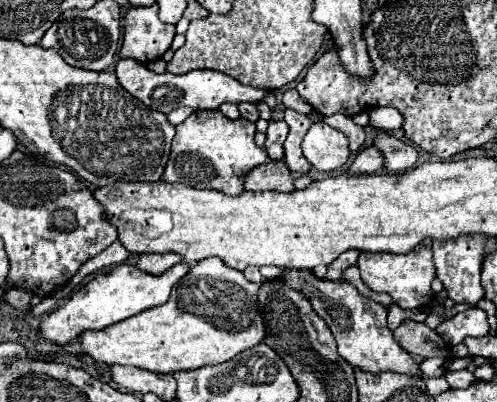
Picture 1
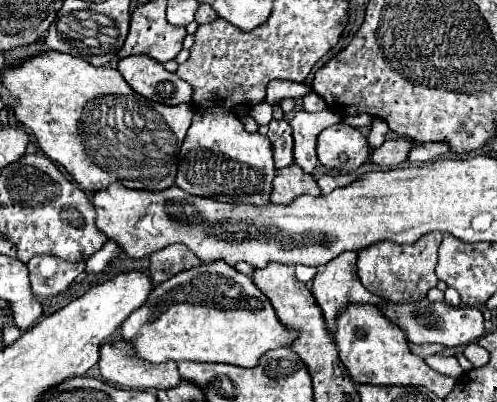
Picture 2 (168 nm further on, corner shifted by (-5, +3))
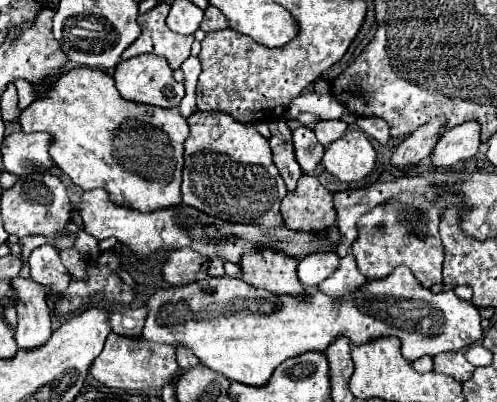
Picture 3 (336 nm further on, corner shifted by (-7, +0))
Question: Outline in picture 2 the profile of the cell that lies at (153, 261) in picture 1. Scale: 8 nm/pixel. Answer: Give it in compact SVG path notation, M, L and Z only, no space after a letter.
M173 244L167 246L155 254L151 254L151 278L155 284L161 284L169 278L173 278L177 272L197 266L201 264L201 260L197 260L197 256L185 246L185 244Z

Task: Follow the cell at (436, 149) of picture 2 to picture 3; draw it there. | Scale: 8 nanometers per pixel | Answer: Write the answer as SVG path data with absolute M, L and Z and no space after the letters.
M467 121L449 129L447 135L443 135L443 139L435 145L435 151L431 155L433 165L451 167L459 161L467 161L475 157L481 149L479 131L481 127L477 121Z

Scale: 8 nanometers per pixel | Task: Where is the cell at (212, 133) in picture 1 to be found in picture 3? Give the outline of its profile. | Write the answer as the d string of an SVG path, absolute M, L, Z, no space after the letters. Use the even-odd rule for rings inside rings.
M195 111L187 123L191 133L185 141L183 205L229 223L285 227L279 205L287 195L287 187L271 159L269 141L253 125L243 125L225 111ZM245 205L251 205L255 217L259 215L261 219L245 219Z

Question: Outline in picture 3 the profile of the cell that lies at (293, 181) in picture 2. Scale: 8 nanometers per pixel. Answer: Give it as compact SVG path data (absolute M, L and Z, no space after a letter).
M303 175L299 179L299 187L295 189L295 195L287 193L287 197L281 203L281 215L291 231L297 233L323 233L327 227L335 225L337 211L333 207L333 195L317 181L317 177Z

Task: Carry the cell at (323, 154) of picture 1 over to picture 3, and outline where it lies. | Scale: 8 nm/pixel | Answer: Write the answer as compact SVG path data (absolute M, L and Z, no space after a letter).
M349 131L333 141L323 155L323 167L343 183L355 183L375 169L377 151L363 131Z

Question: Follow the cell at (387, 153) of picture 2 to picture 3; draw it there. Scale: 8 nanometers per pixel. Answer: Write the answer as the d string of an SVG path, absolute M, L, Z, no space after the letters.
M437 117L431 119L429 123L421 125L411 137L407 137L393 153L391 161L397 167L407 167L413 163L419 163L421 159L429 157L433 153L433 147L437 145L437 141L441 139L441 135L445 133L445 125L447 121Z

